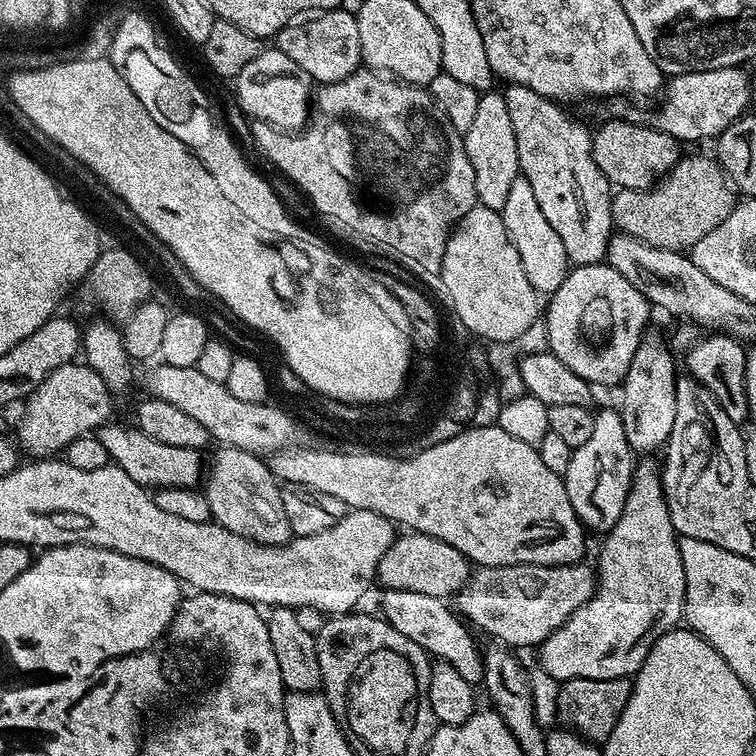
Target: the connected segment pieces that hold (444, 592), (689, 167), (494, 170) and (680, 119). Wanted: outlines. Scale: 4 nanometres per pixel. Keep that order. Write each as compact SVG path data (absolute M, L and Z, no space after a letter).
M411 530L397 535L396 541L382 554L382 562L376 567L376 576L385 589L406 590L414 594L430 594L444 600L455 597L466 586L473 565L461 552L454 550L450 542L442 542L433 536Z
M685 155L663 180L650 188L619 189L612 197L613 225L623 235L638 238L655 248L687 253L714 226L722 226L738 203L723 168L708 156Z
M493 90L481 95L474 122L470 122L462 135L470 166L474 166L474 190L479 207L497 210L504 208L510 186L514 178L520 175L520 163L518 146L514 146L514 125L510 123L510 110L506 110L506 102L499 91Z
M737 66L718 70L683 72L681 76L671 77L662 92L664 101L656 108L654 127L659 132L670 134L681 142L708 139L711 141L721 136L733 122L749 111L748 103L752 100L752 84L744 71L743 67Z

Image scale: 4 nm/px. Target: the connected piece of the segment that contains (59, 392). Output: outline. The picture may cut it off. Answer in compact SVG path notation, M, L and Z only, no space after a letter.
M73 362L58 366L58 370L54 370L54 374L45 378L23 401L24 413L21 414L20 421L14 424L15 439L23 451L25 448L29 452L29 457L55 457L63 453L68 444L74 442L74 438L95 433L97 429L113 419L112 399L114 399L112 389L106 386L106 382L102 382L100 375L93 368L89 368L87 363Z

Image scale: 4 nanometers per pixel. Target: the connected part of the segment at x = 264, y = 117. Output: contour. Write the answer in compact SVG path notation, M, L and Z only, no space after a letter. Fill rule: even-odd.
M275 46L265 47L234 77L236 93L234 99L240 104L244 115L252 120L261 120L272 124L285 132L295 132L307 125L310 119L308 103L312 100L314 81L286 54L282 54Z

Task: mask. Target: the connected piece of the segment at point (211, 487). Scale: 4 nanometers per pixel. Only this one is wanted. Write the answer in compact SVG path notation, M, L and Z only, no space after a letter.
M220 446L215 449L212 460L206 464L206 483L202 491L210 502L212 520L226 530L234 530L234 534L242 534L242 538L250 538L254 542L266 546L286 544L292 539L290 518L286 518L286 506L282 506L282 484L268 468L267 463L257 453L247 452L241 448Z

